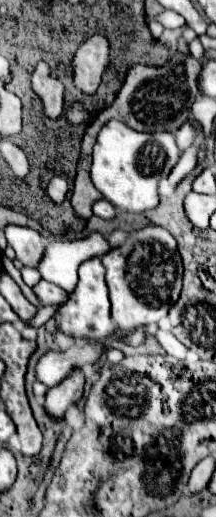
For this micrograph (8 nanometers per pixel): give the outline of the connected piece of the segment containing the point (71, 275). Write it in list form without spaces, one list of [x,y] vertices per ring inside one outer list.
[[[91,232],[81,240],[53,242],[47,246],[45,256],[39,264],[39,272],[45,280],[71,292],[77,284],[77,266],[93,256],[103,256],[111,250],[111,244],[101,232]]]

